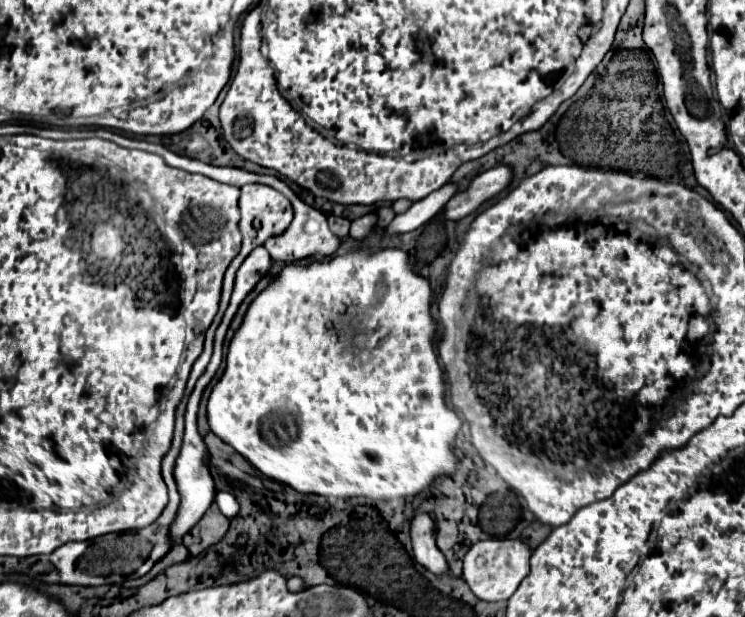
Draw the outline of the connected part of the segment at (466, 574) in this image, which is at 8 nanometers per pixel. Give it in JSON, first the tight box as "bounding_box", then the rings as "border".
{"bounding_box":[463,539,531,601],"border":[[[485,539],[473,543],[463,557],[463,579],[483,601],[507,601],[529,575],[531,549],[519,539]]]}

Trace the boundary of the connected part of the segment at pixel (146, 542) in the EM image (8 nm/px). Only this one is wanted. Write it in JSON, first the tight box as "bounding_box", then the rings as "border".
{"bounding_box":[47,415,185,585],"border":[[[183,415],[179,417],[179,421],[175,425],[177,427],[175,427],[175,437],[173,437],[173,447],[169,449],[169,455],[165,455],[165,459],[163,459],[163,479],[165,479],[167,489],[169,489],[169,503],[167,503],[165,511],[161,513],[161,517],[155,523],[151,523],[149,527],[133,531],[133,535],[135,535],[133,547],[125,545],[125,537],[123,539],[119,537],[119,543],[115,543],[115,535],[105,535],[101,539],[91,539],[89,543],[67,543],[65,547],[53,551],[47,559],[53,565],[53,569],[47,573],[47,583],[65,583],[65,585],[123,583],[127,579],[137,579],[137,577],[147,575],[151,571],[151,567],[171,551],[173,543],[169,539],[169,529],[175,521],[175,515],[177,515],[177,509],[181,503],[181,495],[177,491],[173,469],[175,469],[175,461],[177,461],[181,445],[183,445],[183,433],[185,433]]]}

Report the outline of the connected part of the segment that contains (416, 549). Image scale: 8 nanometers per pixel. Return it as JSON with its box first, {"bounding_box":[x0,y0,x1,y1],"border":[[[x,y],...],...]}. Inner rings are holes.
{"bounding_box":[411,513,449,575],"border":[[[417,513],[411,521],[411,541],[415,559],[431,573],[443,575],[445,571],[449,571],[449,567],[443,553],[437,549],[435,535],[437,535],[435,519],[429,513]]]}

